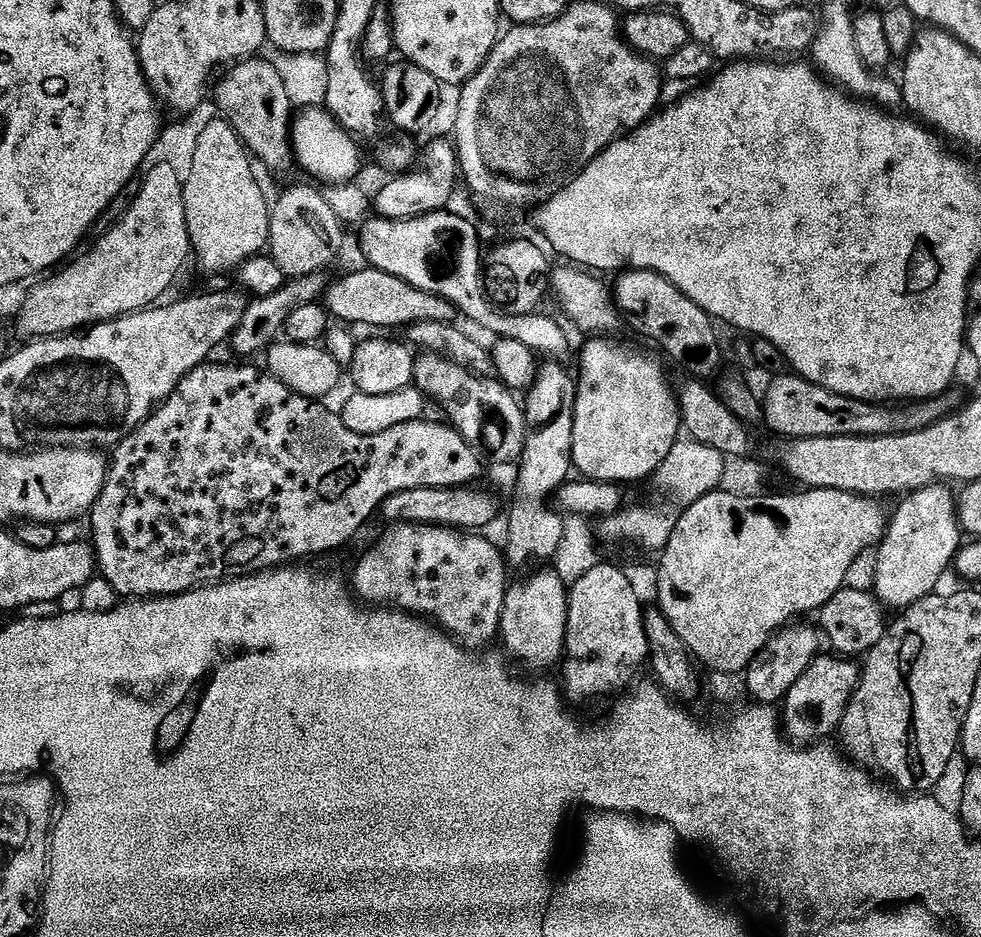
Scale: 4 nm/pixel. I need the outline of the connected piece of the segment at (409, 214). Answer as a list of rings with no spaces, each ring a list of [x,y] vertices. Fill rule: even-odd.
[[[451,139],[432,140],[419,153],[413,167],[407,172],[393,175],[376,192],[374,212],[384,220],[408,220],[416,216],[430,215],[440,209],[447,209],[452,200],[452,191],[458,184],[458,153]]]

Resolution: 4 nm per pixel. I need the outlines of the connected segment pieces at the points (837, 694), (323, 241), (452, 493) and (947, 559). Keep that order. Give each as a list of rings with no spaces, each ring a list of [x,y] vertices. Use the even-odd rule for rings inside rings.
[[[817,657],[800,678],[787,690],[782,700],[784,706],[784,732],[793,740],[793,745],[808,746],[812,739],[819,734],[820,728],[828,724],[828,720],[835,721],[843,716],[856,681],[859,681],[861,667],[836,666],[837,659]],[[820,658],[820,659],[819,659]]]
[[[292,188],[284,192],[270,208],[266,229],[266,248],[285,277],[308,276],[326,268],[332,256],[332,244],[324,229],[326,200],[312,188]]]
[[[461,486],[458,488],[419,488],[418,490],[402,490],[398,494],[390,494],[380,503],[378,516],[385,521],[385,525],[394,524],[427,524],[429,528],[451,528],[453,530],[484,530],[488,528],[498,515],[498,507],[494,501],[486,496],[479,496],[476,492],[470,492],[470,488]]]
[[[935,484],[905,495],[875,547],[872,592],[889,609],[903,610],[922,597],[931,595],[962,547],[956,496],[945,488],[945,485]]]

